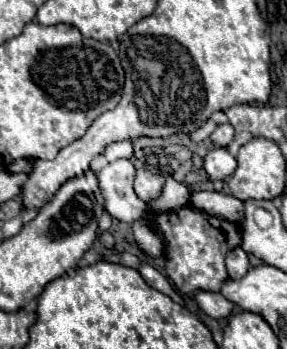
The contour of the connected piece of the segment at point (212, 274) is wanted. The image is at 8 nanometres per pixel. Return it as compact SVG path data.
M190 205L172 213L162 213L152 217L152 225L164 237L166 275L182 295L192 297L198 289L220 291L222 283L228 279L224 257L228 249L234 249L242 241L238 225L196 211Z

